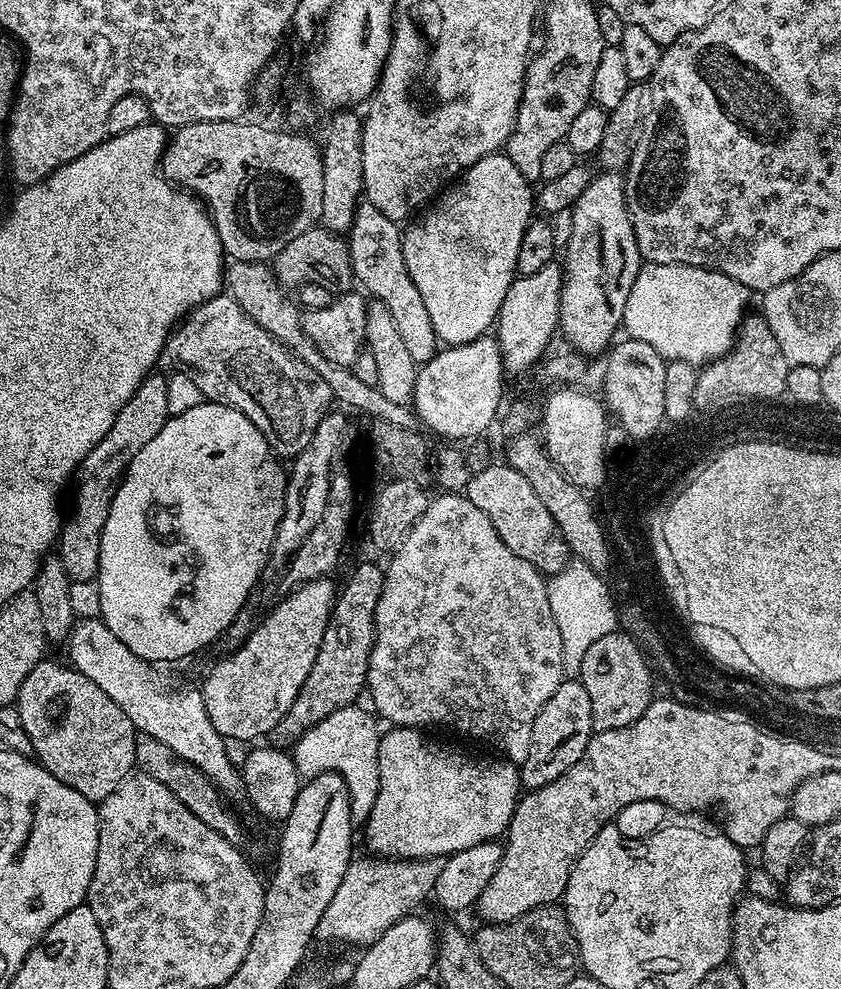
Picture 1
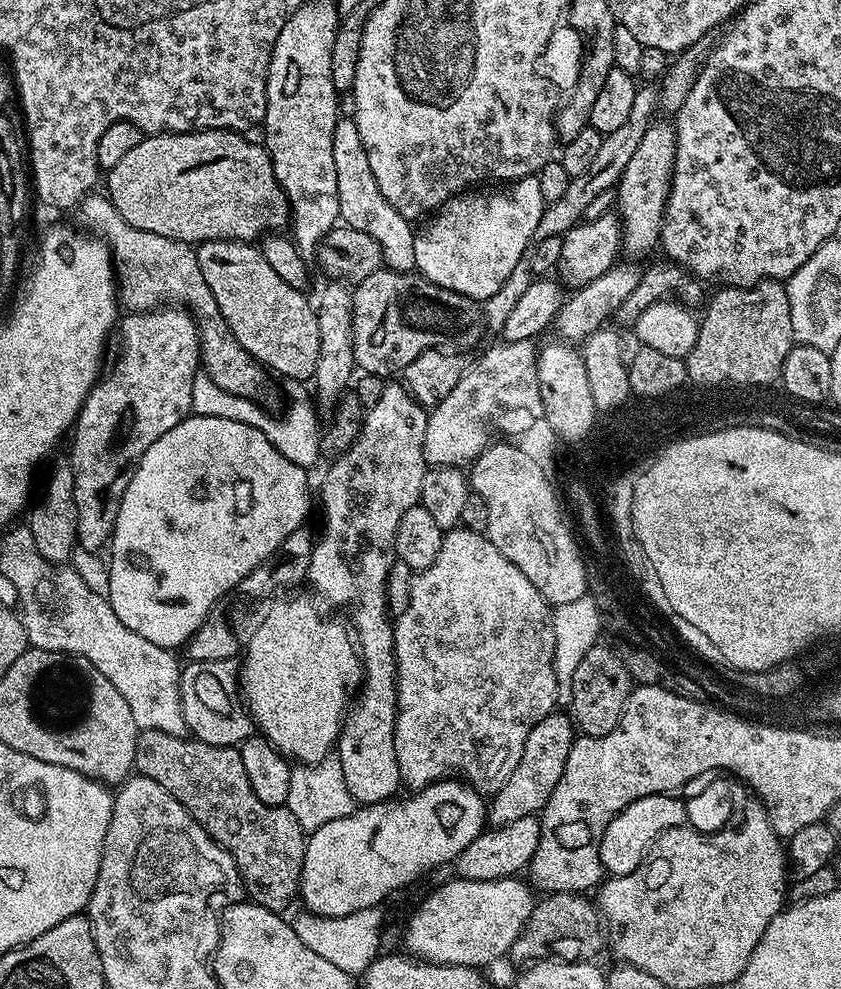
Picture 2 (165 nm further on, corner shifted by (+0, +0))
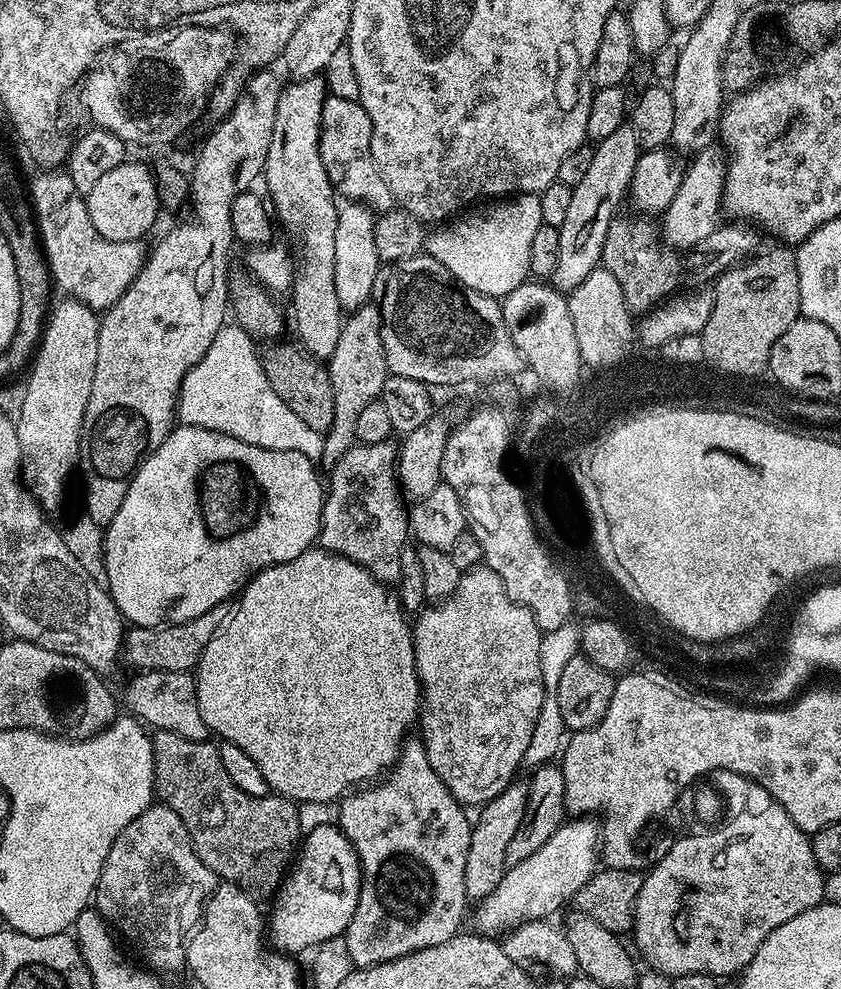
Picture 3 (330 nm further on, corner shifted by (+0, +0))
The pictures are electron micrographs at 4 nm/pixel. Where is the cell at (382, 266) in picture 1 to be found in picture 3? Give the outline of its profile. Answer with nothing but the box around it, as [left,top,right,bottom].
[320,95,394,214]

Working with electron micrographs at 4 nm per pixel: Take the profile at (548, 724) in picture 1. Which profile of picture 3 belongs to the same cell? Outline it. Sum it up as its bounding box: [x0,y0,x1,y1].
[466,782,529,901]

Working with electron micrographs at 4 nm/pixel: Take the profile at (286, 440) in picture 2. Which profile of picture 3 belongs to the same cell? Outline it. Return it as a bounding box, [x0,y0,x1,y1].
[179,322,324,462]

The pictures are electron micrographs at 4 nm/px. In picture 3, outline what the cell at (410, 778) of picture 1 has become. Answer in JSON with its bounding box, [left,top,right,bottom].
[270,822,360,954]

